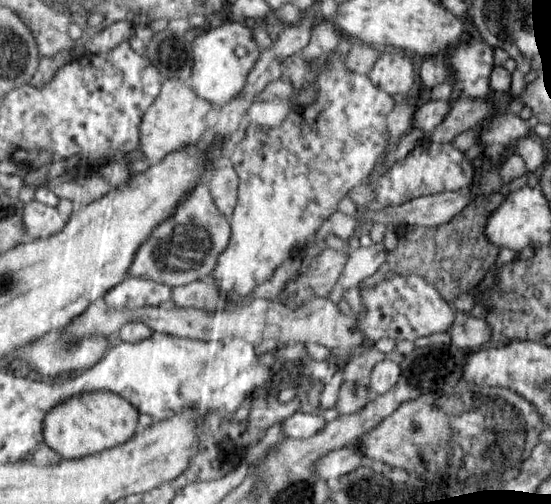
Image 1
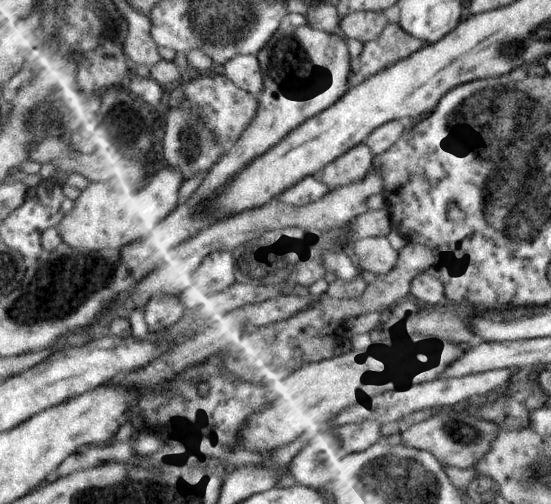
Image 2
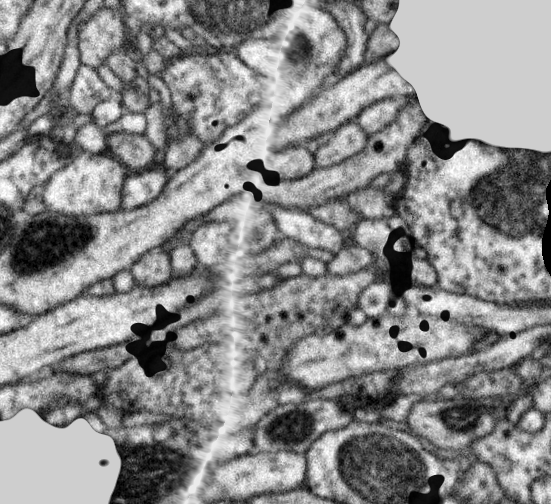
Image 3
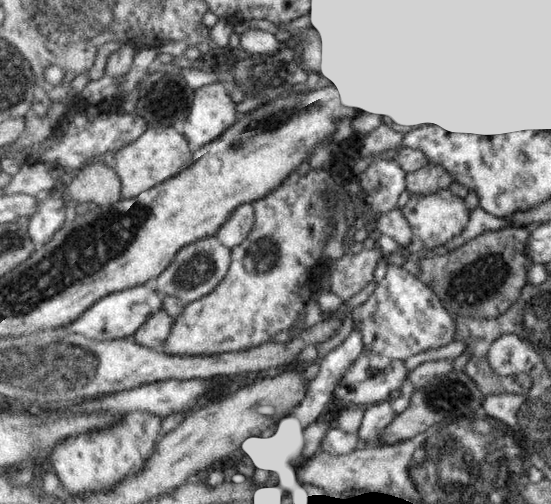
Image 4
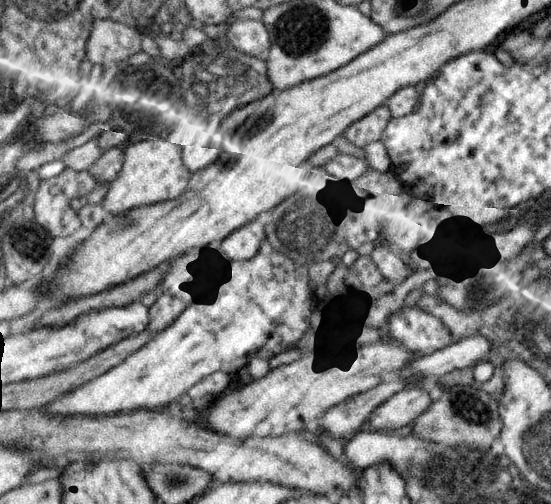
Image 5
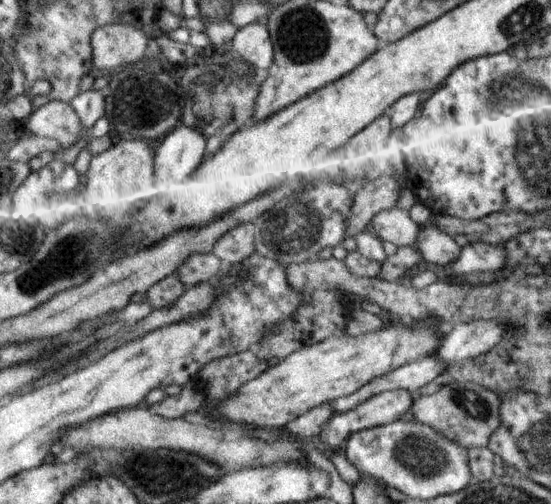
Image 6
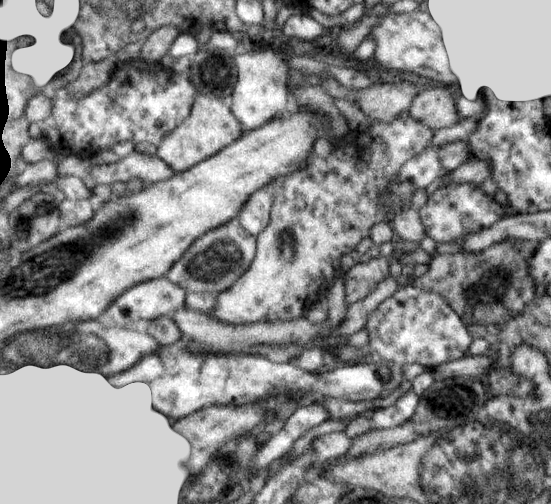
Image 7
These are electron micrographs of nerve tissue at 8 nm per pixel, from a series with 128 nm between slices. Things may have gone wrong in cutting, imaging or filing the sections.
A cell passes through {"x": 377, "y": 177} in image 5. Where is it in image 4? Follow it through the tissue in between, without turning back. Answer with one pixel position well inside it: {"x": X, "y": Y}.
{"x": 427, "y": 180}

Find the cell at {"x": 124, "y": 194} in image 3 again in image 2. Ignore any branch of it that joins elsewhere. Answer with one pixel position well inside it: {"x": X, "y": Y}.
{"x": 151, "y": 203}

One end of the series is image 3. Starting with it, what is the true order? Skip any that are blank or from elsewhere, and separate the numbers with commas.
3, 2, 6, 5, 4, 7, 1

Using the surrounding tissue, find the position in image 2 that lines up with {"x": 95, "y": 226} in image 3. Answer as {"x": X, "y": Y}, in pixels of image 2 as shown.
{"x": 104, "y": 261}

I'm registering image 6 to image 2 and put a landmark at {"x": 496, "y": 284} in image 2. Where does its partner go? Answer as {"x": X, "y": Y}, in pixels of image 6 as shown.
{"x": 516, "y": 255}

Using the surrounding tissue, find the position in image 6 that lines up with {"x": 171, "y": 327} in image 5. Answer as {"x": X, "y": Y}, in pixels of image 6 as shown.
{"x": 164, "y": 322}

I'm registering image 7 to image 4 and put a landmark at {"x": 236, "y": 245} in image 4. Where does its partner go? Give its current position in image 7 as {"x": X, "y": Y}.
{"x": 250, "y": 239}

